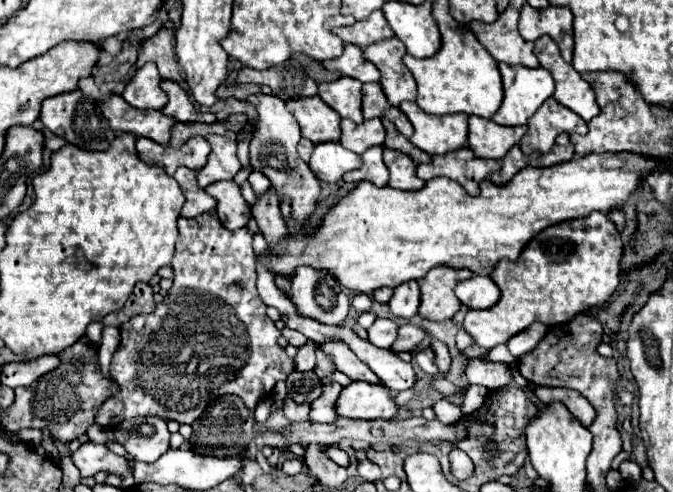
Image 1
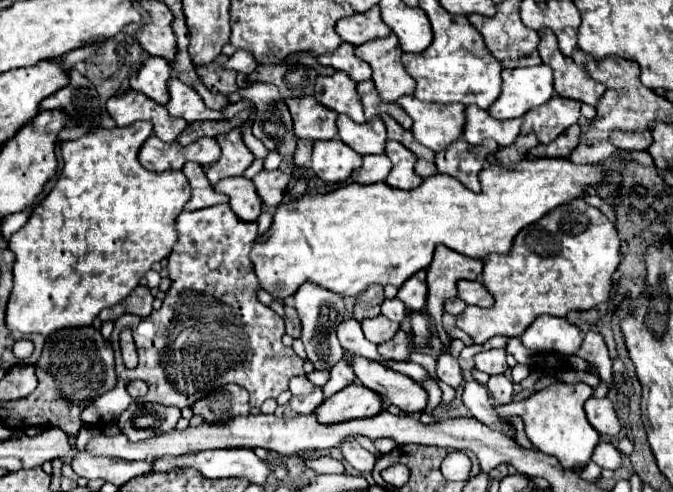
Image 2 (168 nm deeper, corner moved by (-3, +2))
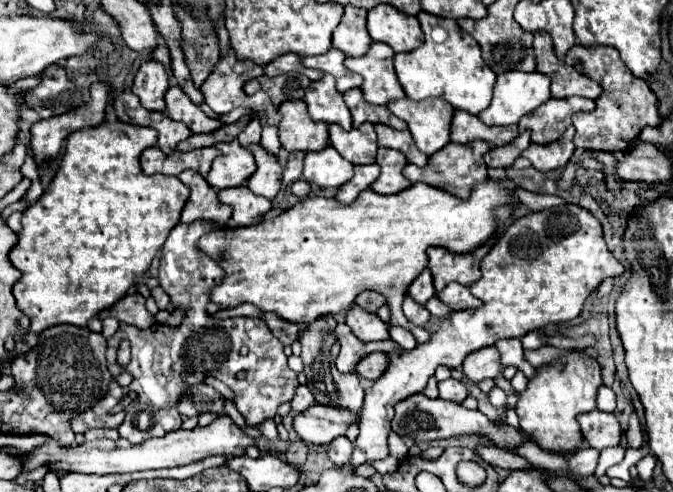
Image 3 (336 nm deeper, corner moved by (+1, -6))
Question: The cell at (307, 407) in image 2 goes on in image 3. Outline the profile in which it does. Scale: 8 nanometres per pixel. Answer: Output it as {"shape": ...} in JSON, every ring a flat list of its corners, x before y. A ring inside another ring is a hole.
{"shape":[[299,384,297,392,295,392,295,398,291,400,291,408,295,412,303,412,303,410,307,410,313,404,315,404,315,400,313,400,313,394,309,392,309,388,303,386,303,384]]}

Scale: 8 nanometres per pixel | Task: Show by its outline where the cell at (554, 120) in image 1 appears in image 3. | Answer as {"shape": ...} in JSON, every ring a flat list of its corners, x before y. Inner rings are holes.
{"shape":[[549,98,549,102,533,110,533,114,521,118,519,130,531,130,531,142,535,144,555,142,571,124,575,112,591,112,595,108,595,102,587,98,582,108,579,104,579,98]]}

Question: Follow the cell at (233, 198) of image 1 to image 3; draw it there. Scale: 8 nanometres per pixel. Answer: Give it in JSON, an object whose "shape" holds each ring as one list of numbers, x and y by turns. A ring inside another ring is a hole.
{"shape":[[235,186,235,188,219,190,219,198,221,198,221,202,233,206,231,222,235,226,259,224,263,220,263,216,273,206,273,202,269,198,261,198,261,196,253,194,247,186]]}

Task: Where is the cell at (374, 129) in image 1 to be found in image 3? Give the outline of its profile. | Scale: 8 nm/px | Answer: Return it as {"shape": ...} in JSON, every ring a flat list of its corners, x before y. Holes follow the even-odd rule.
{"shape":[[337,124,329,126,331,146,351,164,373,164,377,156,377,134,369,124,343,130]]}

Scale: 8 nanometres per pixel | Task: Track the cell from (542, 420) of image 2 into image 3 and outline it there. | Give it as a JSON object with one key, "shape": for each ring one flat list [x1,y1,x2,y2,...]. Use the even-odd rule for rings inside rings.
{"shape":[[585,352,569,354,569,358,561,358,561,362,553,362,553,366,541,366,541,370,535,370,533,378,529,378,529,384,519,394,515,406,521,430,529,438,533,438,533,442,539,448,547,452,555,452,555,450,563,454,575,452,583,442,575,416,579,412,589,412,597,408,595,400,599,386,603,386,601,364,597,362,597,358]]}

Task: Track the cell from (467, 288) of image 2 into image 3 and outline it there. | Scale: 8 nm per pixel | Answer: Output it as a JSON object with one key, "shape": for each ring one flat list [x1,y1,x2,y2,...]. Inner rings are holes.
{"shape":[[449,284,445,286,445,290,441,290,441,294,437,294,437,298,447,304,451,310,467,310,467,308,479,308,481,300,475,298,467,286,461,284]]}

